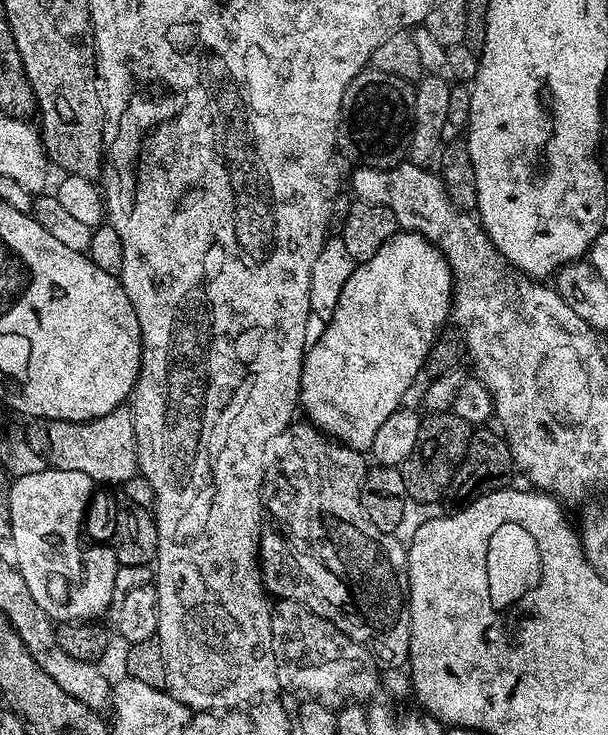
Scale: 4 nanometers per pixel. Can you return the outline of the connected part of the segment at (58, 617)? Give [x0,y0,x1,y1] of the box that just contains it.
[11,466,118,622]

